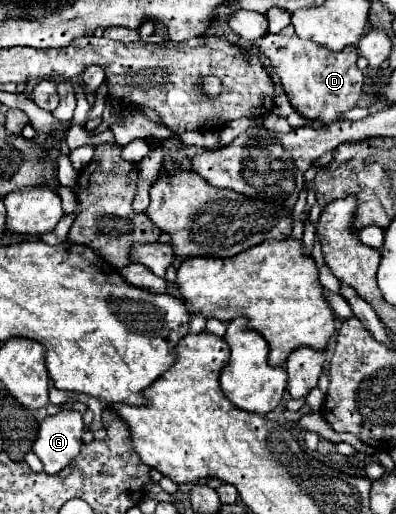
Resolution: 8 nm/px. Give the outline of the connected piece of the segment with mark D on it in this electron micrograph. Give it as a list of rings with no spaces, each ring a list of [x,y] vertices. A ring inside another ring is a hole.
[[[292,25],[282,29],[276,35],[264,35],[258,41],[252,41],[254,47],[258,47],[276,67],[276,73],[282,79],[284,91],[292,103],[292,107],[306,119],[332,123],[342,119],[342,115],[356,107],[360,95],[362,95],[362,81],[364,75],[356,67],[358,49],[346,47],[338,53],[328,51],[326,47],[300,39]]]

